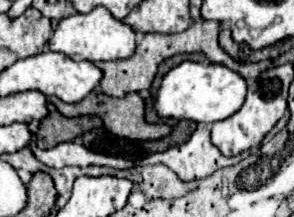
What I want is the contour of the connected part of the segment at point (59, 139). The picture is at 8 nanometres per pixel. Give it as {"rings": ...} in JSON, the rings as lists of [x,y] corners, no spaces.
{"rings":[[[48,103],[48,109],[50,109],[50,115],[40,123],[40,129],[36,133],[36,145],[40,149],[52,149],[58,143],[74,141],[82,133],[92,131],[96,127],[102,127],[100,119],[94,121],[94,117],[92,117],[92,125],[90,125],[90,117],[68,119],[64,115],[60,115],[52,103]]]}

